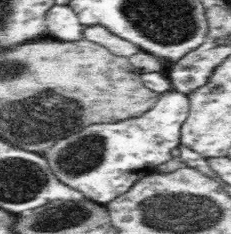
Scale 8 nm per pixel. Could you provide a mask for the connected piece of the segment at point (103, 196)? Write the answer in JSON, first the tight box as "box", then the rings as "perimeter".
{"box":[43,72,190,205],"perimeter":[[[163,72],[144,73],[144,84],[160,93],[155,107],[143,113],[138,118],[123,119],[123,121],[113,123],[91,123],[85,129],[73,131],[73,135],[59,139],[59,143],[54,143],[53,147],[43,155],[51,168],[51,172],[67,184],[70,188],[75,188],[83,194],[87,200],[94,201],[101,205],[111,203],[117,196],[123,195],[136,180],[140,180],[143,175],[154,172],[158,165],[172,159],[171,152],[181,145],[181,126],[187,119],[190,103],[188,95],[180,91],[173,90],[170,78]]]}

